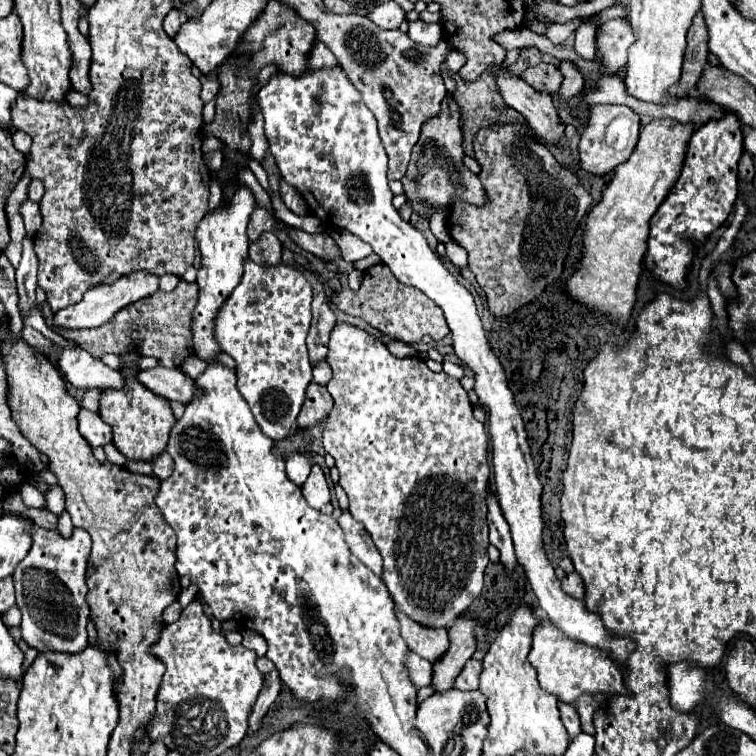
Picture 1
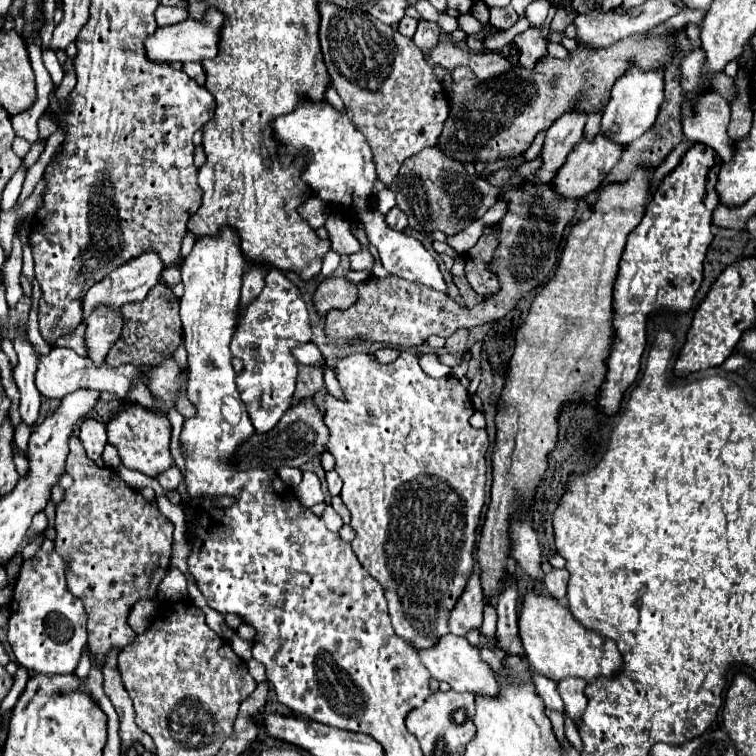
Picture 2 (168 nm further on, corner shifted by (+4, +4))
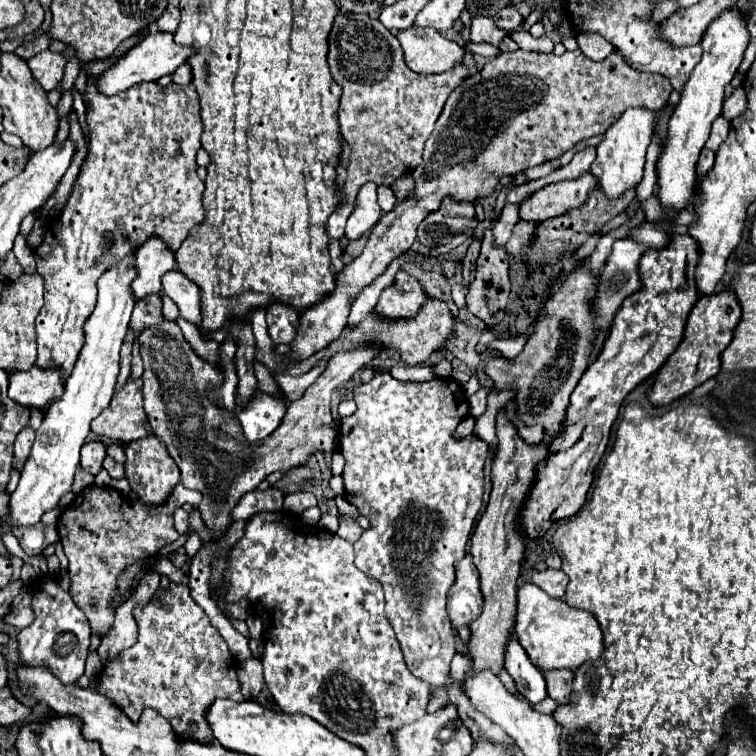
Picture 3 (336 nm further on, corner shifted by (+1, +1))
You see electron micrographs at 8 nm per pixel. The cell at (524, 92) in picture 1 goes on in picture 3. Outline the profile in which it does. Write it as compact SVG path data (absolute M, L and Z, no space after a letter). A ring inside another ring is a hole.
M411 26L397 34L405 50L405 62L413 72L441 74L463 62L465 48L457 42L447 40L437 30Z

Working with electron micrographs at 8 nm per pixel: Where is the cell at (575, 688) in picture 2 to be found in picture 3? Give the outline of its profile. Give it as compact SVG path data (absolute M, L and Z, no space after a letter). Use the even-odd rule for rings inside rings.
M571 670L545 672L545 680L547 680L549 698L553 698L557 704L569 702L569 694L571 694L571 686L573 686L573 672Z

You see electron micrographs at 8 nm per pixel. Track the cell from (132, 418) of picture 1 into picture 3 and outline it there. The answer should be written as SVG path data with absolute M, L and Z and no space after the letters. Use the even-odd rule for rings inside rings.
M149 434L137 442L129 442L129 446L125 448L125 476L131 484L131 490L139 496L139 500L147 502L147 504L161 504L181 478L181 472L177 470L177 464L173 462L173 458L169 458L169 452L165 450L165 446L161 446L161 440L155 434Z

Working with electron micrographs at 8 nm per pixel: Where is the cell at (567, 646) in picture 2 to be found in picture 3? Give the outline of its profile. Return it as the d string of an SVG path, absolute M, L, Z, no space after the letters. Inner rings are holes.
M527 582L519 588L515 632L531 662L539 670L577 670L587 660L597 660L605 652L599 622L587 610L575 610L565 600L553 600L539 586Z

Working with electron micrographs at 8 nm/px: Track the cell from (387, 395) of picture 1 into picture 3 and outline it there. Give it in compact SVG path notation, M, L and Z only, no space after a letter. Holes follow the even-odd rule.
M379 372L371 382L365 382L365 384L357 384L353 390L353 400L357 402L357 410L355 414L351 416L343 416L339 420L339 452L345 456L345 470L343 470L343 482L345 482L345 500L349 504L353 504L361 516L369 518L371 526L369 530L363 530L361 538L355 542L355 564L359 570L363 570L365 574L373 576L375 580L381 582L383 590L385 590L385 602L387 602L387 618L397 634L397 640L401 644L401 650L405 654L405 662L409 666L409 670L431 684L431 690L439 688L439 686L445 686L449 690L449 704L457 704L459 708L459 716L461 720L465 722L465 726L469 726L471 730L471 736L473 740L489 740L489 742L509 742L511 738L501 730L501 726L489 722L489 718L485 718L481 712L477 712L469 698L463 694L463 686L461 684L455 684L447 678L447 672L449 672L449 664L455 656L455 630L449 622L449 616L445 612L445 604L447 604L447 592L449 588L453 586L453 578L455 578L455 562L457 558L465 558L467 554L467 540L471 536L471 530L473 530L473 524L477 520L477 514L481 510L481 504L483 504L483 466L485 466L485 458L487 458L487 452L489 452L489 444L483 442L481 438L477 436L469 436L469 438L455 438L455 430L457 430L457 424L467 416L469 412L469 402L467 402L467 396L465 396L465 390L455 382L455 380L447 380L447 378L433 378L429 382L401 382L397 378L393 378L389 372Z

